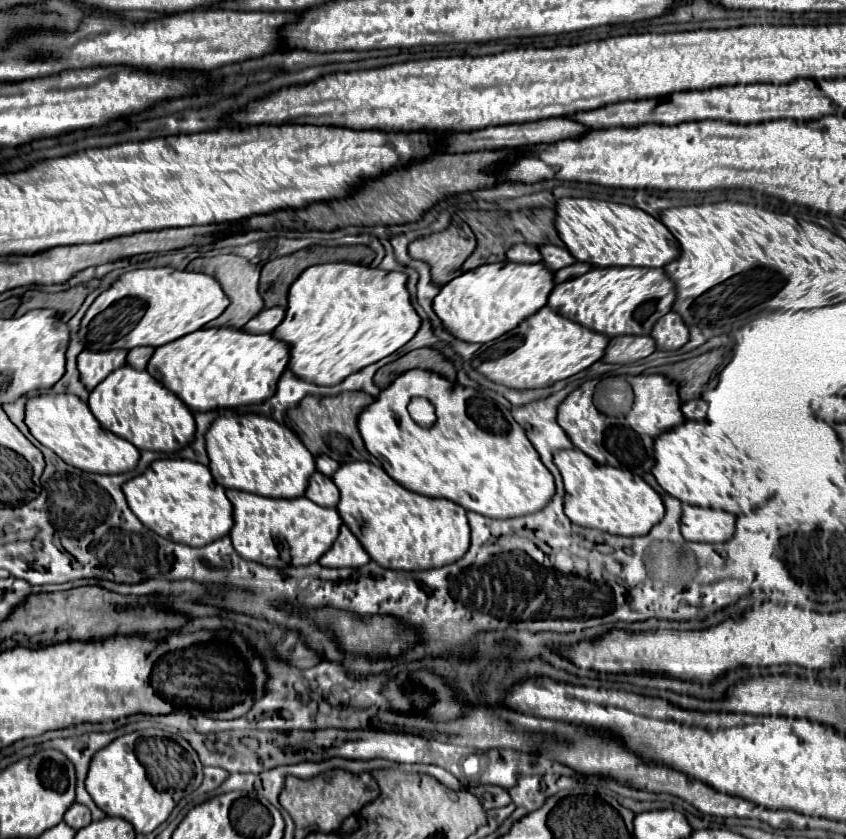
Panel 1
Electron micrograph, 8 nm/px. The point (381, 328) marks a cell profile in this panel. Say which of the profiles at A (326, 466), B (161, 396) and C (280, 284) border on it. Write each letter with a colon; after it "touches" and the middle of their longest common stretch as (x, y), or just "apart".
A: apart
B: apart
C: touches (321, 263)

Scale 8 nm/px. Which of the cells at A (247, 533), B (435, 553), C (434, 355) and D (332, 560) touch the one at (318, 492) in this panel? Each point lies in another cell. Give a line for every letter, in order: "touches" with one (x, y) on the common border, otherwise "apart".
A: touches (318, 503)
B: touches (338, 489)
C: apart
D: apart

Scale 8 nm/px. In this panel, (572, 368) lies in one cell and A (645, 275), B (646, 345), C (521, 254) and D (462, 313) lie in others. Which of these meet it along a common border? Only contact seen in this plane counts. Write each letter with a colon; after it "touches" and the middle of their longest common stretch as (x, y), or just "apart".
A: touches (576, 322)
B: touches (605, 349)
C: apart
D: touches (535, 312)

